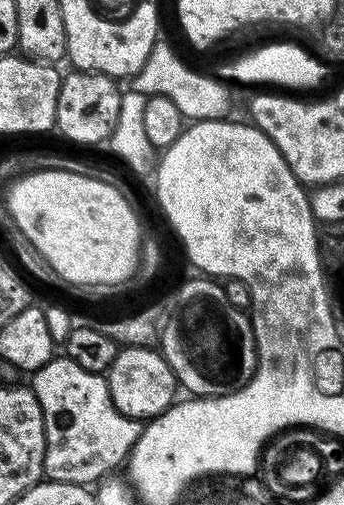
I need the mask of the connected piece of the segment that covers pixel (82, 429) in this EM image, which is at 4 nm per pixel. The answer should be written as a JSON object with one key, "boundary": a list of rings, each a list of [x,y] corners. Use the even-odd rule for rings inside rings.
{"boundary":[[[58,355],[44,367],[33,370],[32,377],[34,394],[40,403],[40,411],[44,411],[45,476],[52,481],[87,487],[93,486],[93,481],[98,483],[109,478],[113,474],[110,472],[129,458],[143,426],[116,411],[105,376],[84,371],[80,363]]]}

